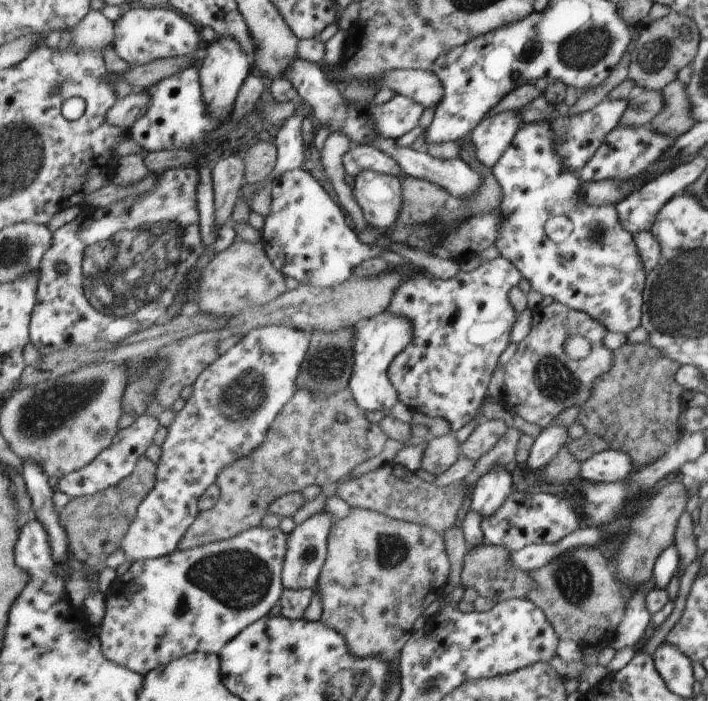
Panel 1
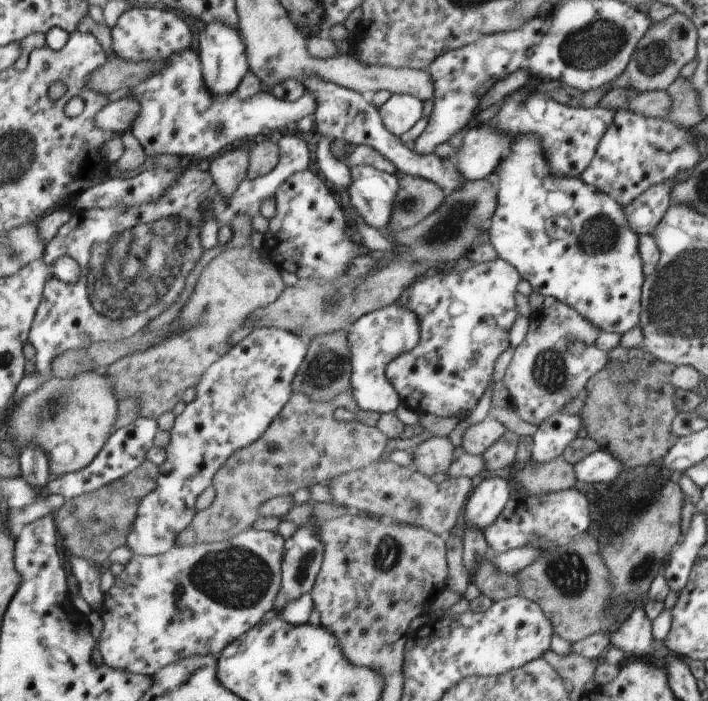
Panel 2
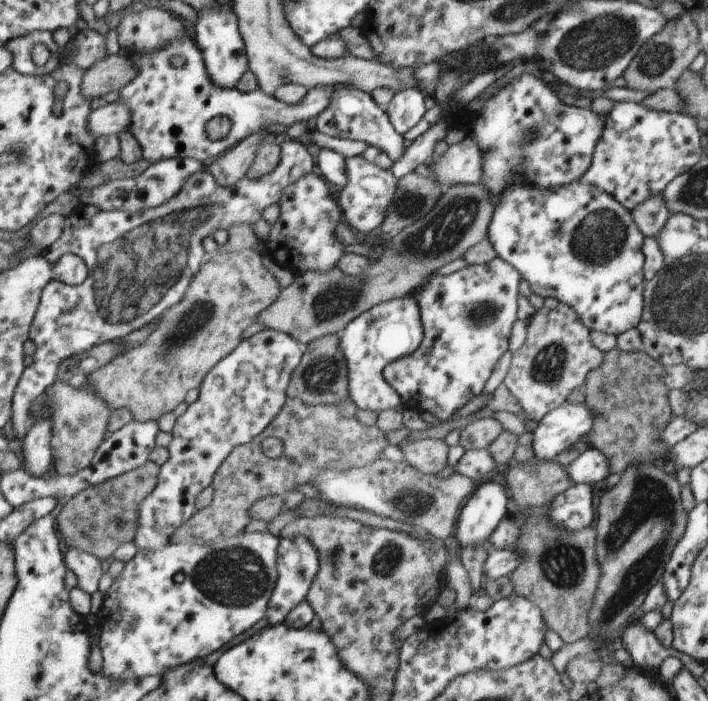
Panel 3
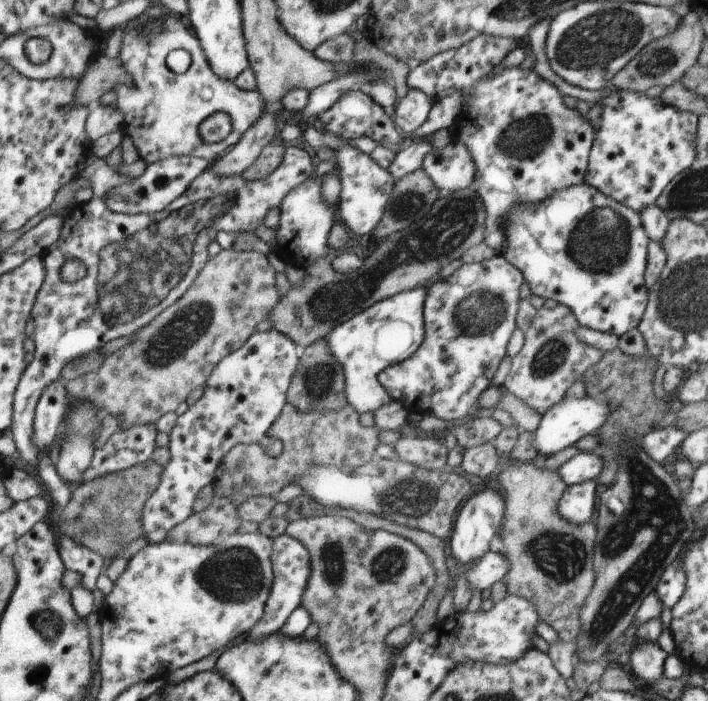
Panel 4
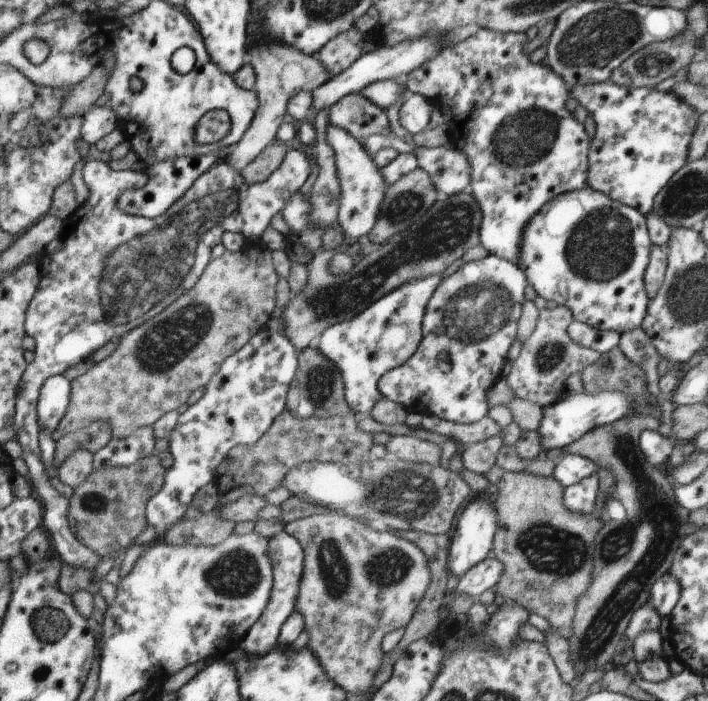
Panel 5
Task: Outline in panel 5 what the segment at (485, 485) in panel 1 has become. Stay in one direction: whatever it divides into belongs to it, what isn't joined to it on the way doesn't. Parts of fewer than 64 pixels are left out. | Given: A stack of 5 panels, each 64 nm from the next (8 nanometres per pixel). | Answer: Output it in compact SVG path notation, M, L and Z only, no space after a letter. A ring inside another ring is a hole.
M480 495L464 508L457 520L456 530L453 534L450 534L451 543L449 555L447 556L447 569L449 572L461 578L467 570L470 570L490 554L490 550L493 549L495 532L498 530L498 519L495 504L488 499L481 498Z

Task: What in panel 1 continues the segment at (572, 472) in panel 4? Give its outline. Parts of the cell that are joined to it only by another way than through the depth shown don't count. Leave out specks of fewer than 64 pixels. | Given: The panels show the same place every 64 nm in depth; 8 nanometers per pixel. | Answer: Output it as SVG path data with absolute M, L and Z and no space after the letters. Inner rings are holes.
M608 449L581 464L582 480L614 482L625 479L635 470L632 458L624 450Z

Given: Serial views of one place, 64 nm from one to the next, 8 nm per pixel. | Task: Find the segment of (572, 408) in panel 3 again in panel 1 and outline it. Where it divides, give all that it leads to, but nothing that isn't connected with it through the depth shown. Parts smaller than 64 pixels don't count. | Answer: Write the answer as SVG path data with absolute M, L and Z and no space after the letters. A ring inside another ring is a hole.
M545 427L531 446L528 460L523 467L525 473L536 472L545 466L557 455L562 446L571 440L567 434L568 427Z

